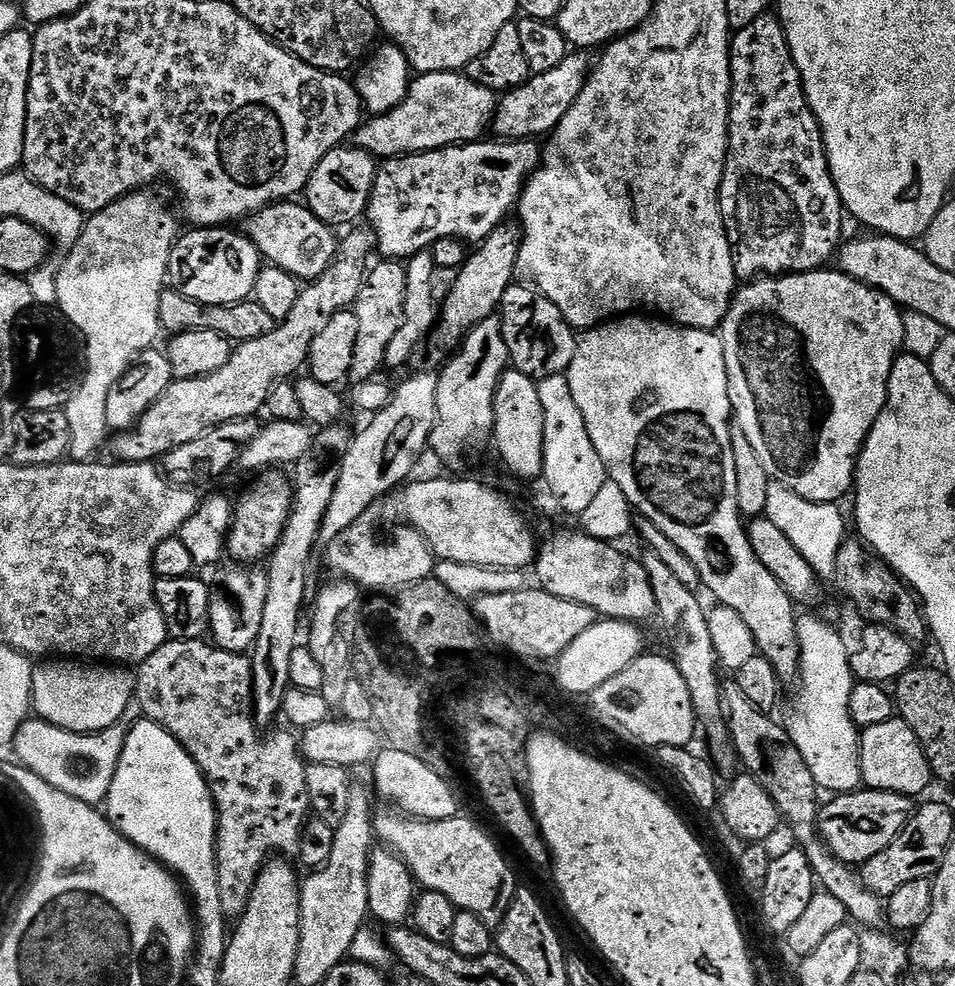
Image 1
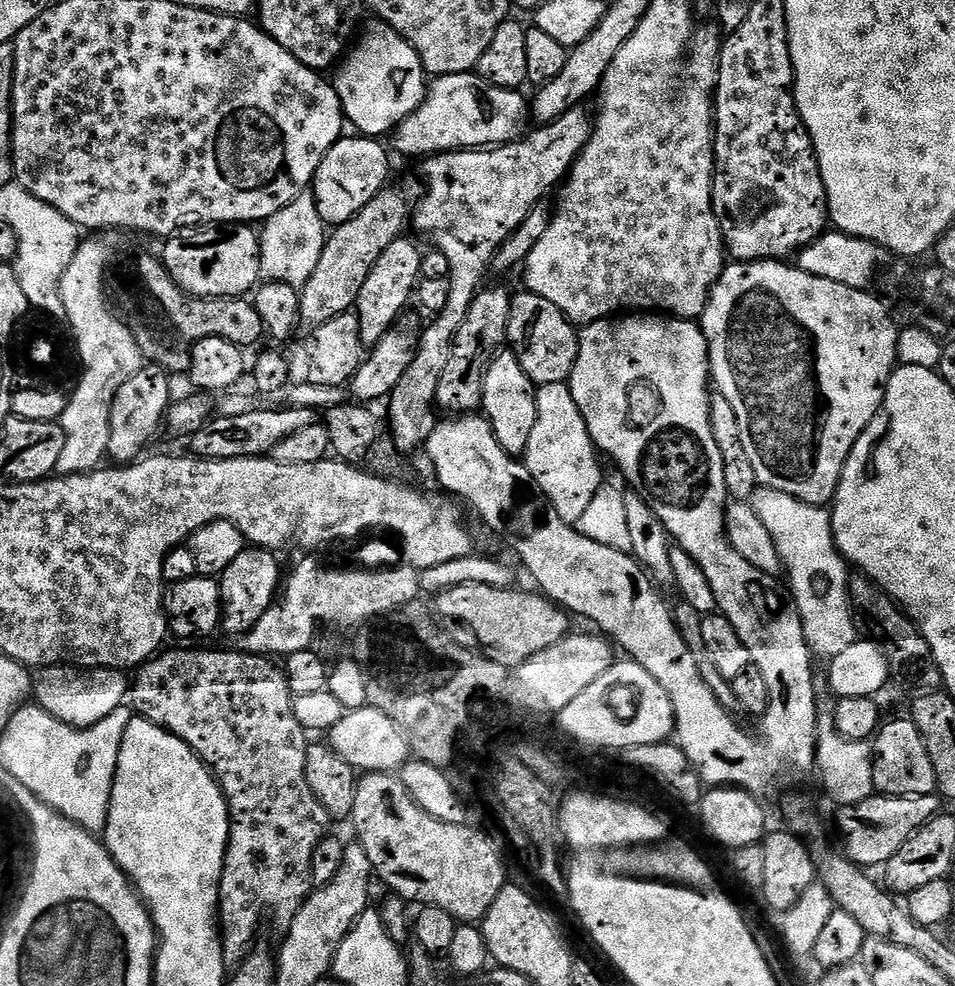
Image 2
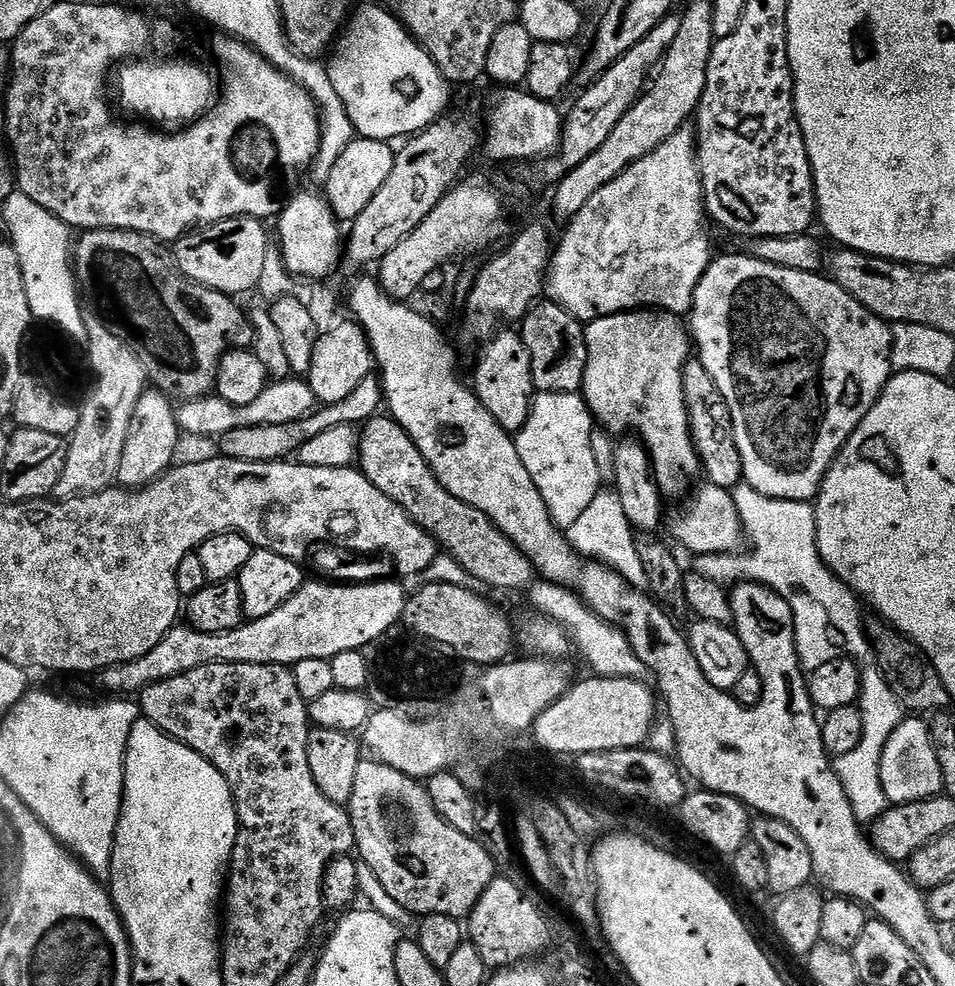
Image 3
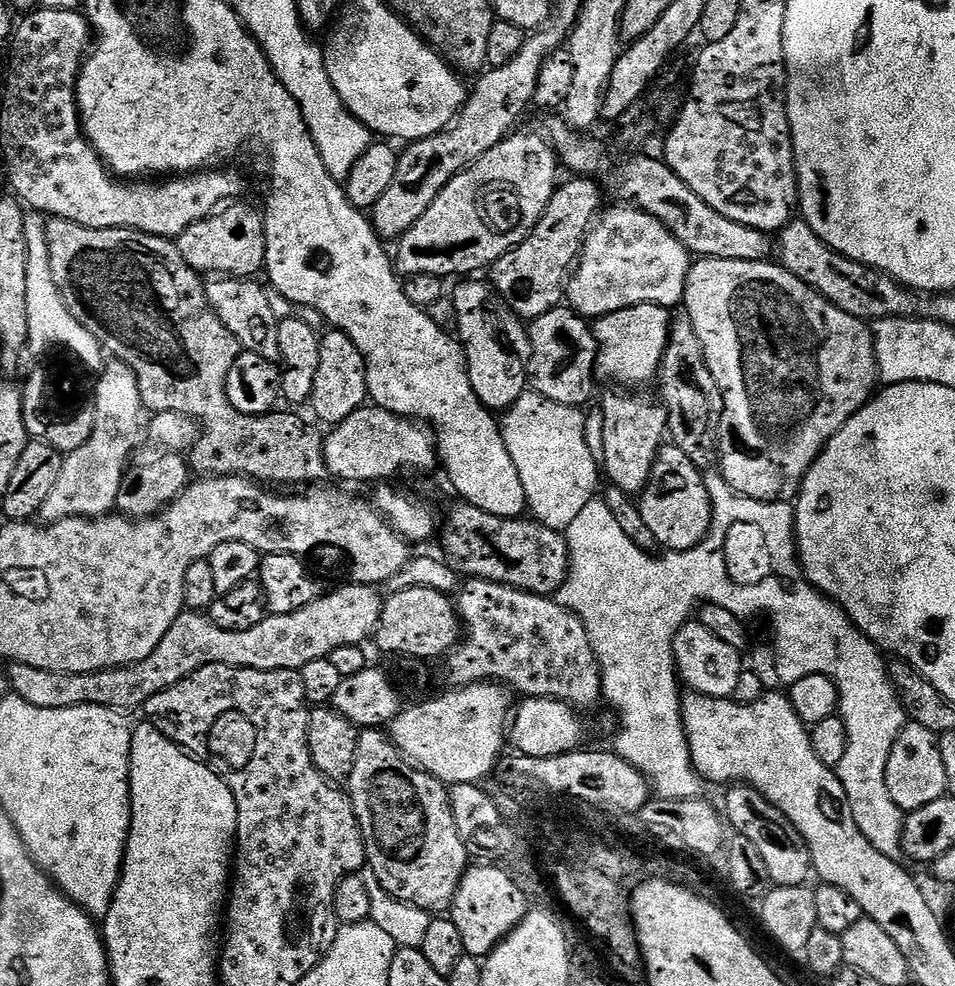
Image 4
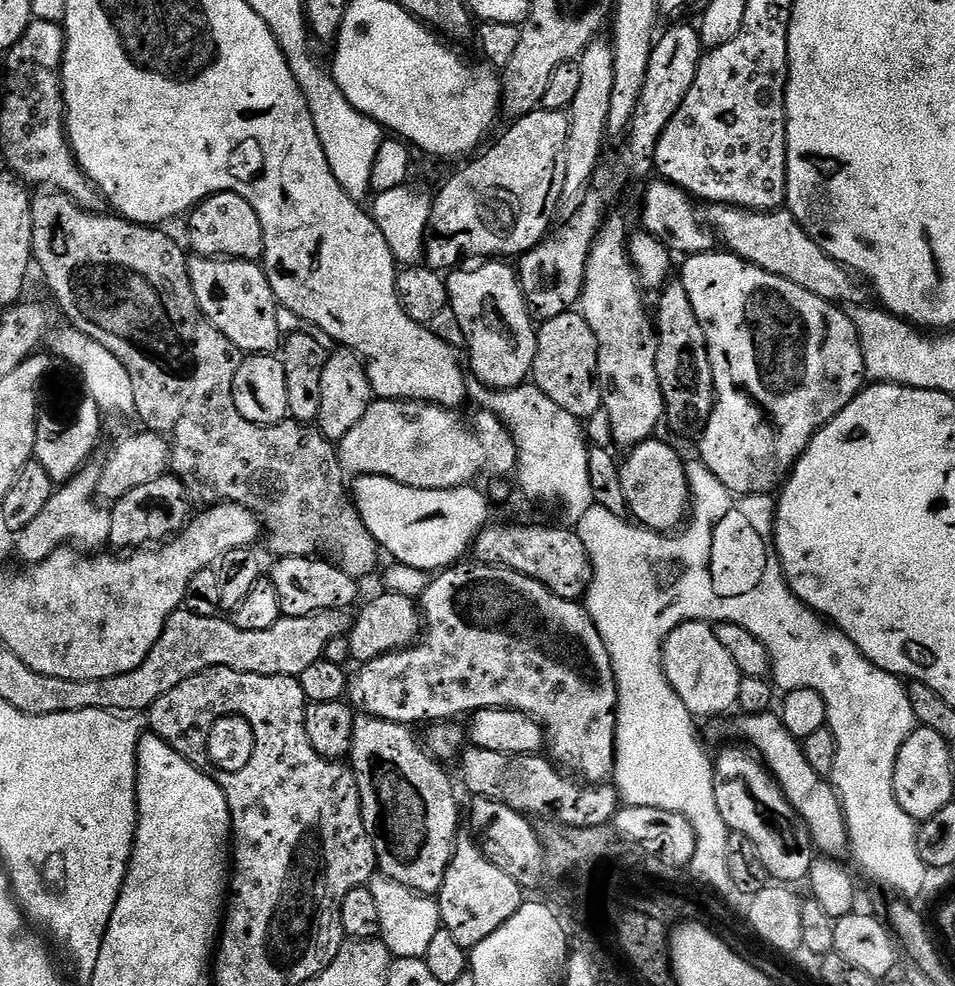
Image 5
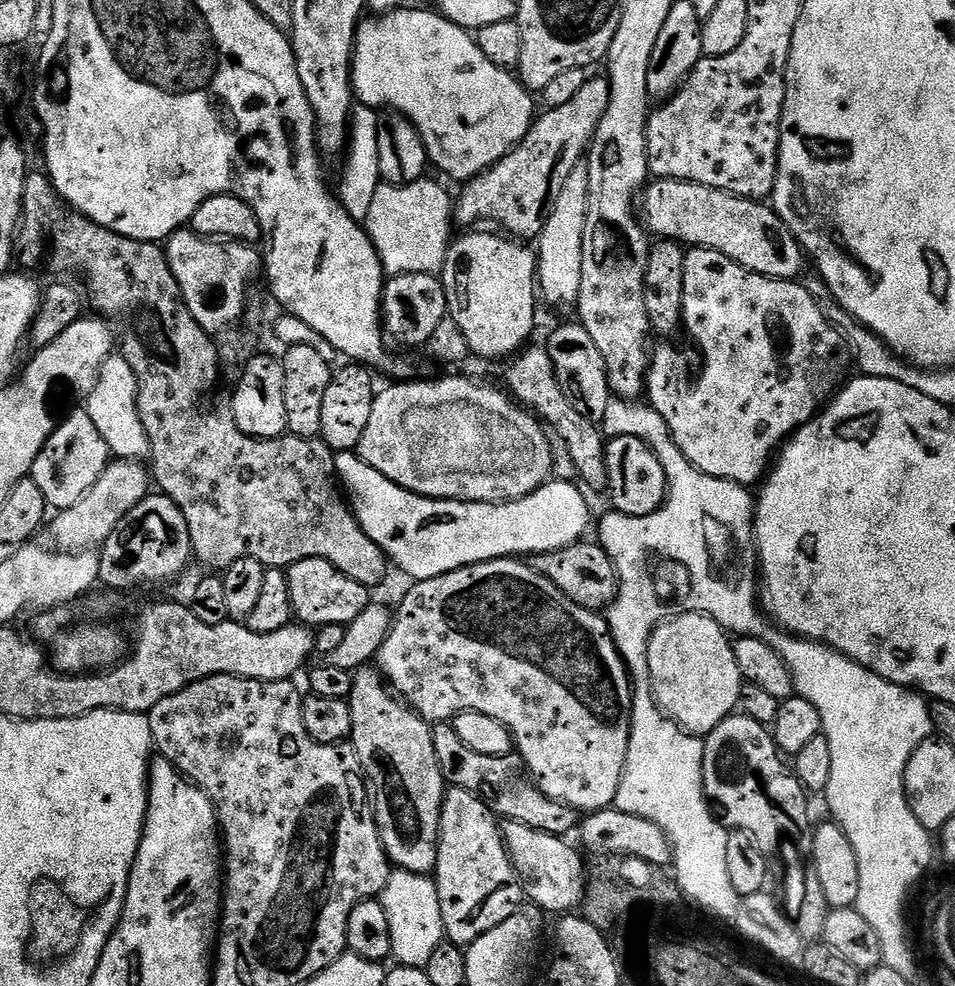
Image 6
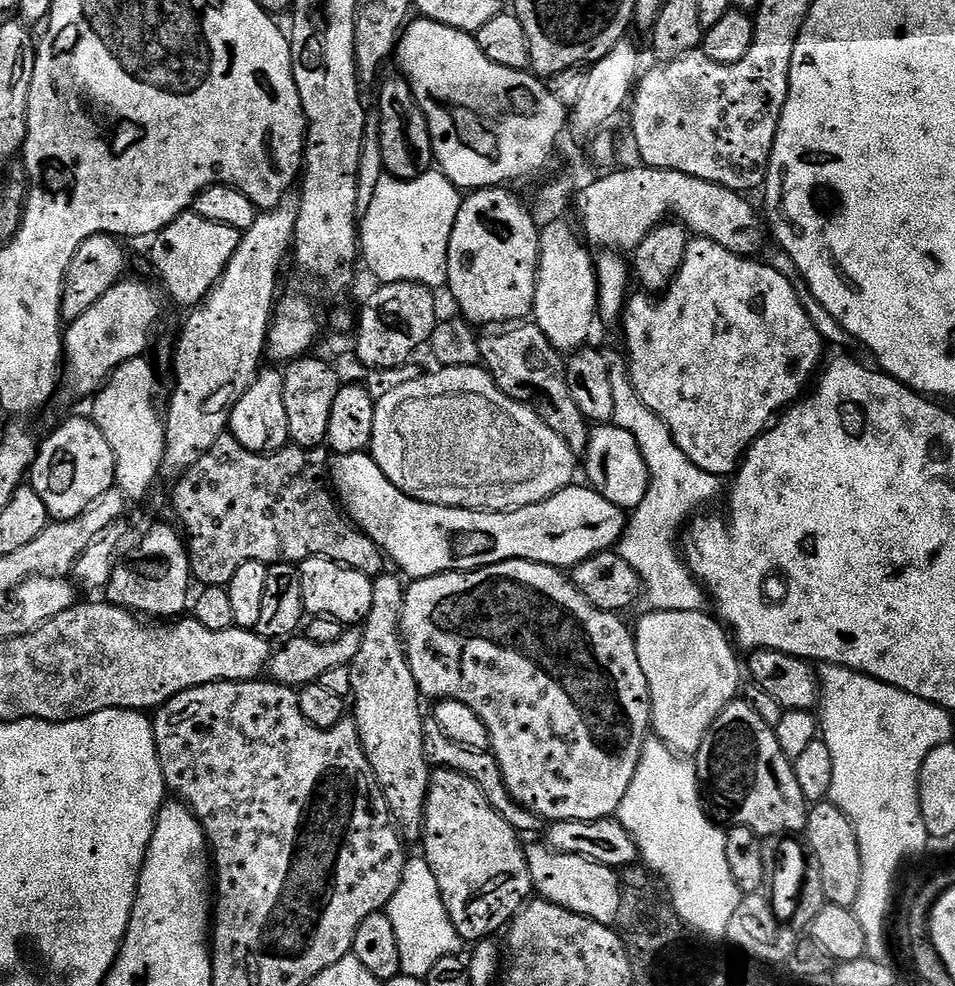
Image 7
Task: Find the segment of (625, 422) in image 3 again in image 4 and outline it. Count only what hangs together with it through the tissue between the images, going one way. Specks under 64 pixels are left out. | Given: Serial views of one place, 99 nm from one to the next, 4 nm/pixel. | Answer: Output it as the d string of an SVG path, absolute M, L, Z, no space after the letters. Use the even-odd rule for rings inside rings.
M639 304L638 306L630 306L626 310L618 310L614 314L606 314L605 316L599 317L595 321L594 331L596 333L596 371L599 373L601 377L604 376L608 380L616 380L612 382L619 382L624 386L644 386L640 384L648 384L657 379L660 374L660 363L662 362L662 358L664 357L664 351L666 350L666 346L668 345L668 331L670 330L670 326L672 325L672 320L670 319L669 309L663 308L662 306L658 306L657 304Z

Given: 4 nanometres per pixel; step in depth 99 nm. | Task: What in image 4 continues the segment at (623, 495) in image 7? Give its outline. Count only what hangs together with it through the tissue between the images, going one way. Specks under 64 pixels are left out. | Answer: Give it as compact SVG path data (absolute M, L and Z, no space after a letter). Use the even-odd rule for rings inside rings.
M674 446L661 448L648 485L638 500L642 518L654 533L659 547L670 552L685 552L704 541L712 525L712 499L704 485L705 473L696 468Z

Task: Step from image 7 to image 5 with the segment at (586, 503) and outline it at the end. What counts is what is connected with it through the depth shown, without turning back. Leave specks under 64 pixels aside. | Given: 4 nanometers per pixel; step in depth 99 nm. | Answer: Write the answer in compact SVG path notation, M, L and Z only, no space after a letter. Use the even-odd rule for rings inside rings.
M358 476L351 481L350 495L360 512L362 522L366 522L366 530L376 539L385 553L392 555L397 564L414 566L414 570L422 570L429 574L439 573L452 567L461 559L464 551L471 549L476 543L476 535L487 528L493 519L489 497L484 496L476 486L463 488L447 488L446 490L422 490L402 486L389 476Z

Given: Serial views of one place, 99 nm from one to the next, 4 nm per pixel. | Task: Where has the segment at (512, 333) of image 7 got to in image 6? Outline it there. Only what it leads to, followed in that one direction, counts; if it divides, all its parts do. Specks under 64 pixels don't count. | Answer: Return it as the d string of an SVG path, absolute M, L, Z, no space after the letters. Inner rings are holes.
M525 347L511 357L510 363L507 365L507 367L509 366L509 389L507 388L507 391L525 409L535 413L549 429L552 427L557 436L564 440L565 448L563 449L574 464L579 483L585 489L593 488L594 491L603 493L608 487L608 475L606 474L608 446L605 433L597 421L585 418L582 414L578 414L578 410L574 410L574 406L570 406L570 398L566 398L566 394L562 394L562 388L558 386L558 378L547 347L532 347Z

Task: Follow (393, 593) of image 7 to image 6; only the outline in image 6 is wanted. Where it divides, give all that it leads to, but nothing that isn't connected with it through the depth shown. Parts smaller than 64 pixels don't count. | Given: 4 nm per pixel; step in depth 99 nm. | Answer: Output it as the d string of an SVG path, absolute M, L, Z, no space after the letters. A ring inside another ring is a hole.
M365 666L352 673L352 692L349 694L352 734L350 743L358 754L360 765L370 789L372 810L376 813L378 834L389 860L397 869L427 876L435 873L438 858L438 838L440 837L440 811L446 785L444 775L434 754L433 725L423 720L408 704L405 704L388 687L379 668Z

